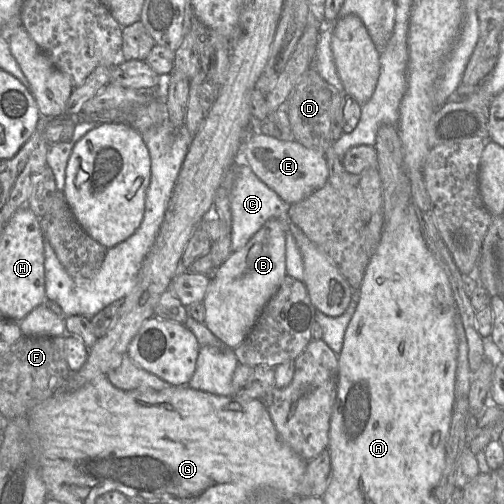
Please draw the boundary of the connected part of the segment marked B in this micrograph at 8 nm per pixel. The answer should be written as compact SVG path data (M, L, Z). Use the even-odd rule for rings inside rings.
M270 219L243 248L233 251L211 275L210 284L202 301L205 307L204 324L226 347L235 349L245 340L264 307L277 292L286 276L285 252L286 237L283 224L277 219Z

